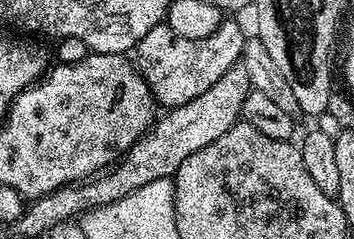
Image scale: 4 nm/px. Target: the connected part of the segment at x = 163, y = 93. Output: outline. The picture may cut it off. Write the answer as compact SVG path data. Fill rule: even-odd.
M228 19L221 22L218 30L210 34L210 38L197 40L182 38L170 31L167 23L161 22L136 45L134 56L138 61L140 75L152 92L153 101L157 105L164 104L165 109L177 108L210 90L210 86L214 86L214 82L218 82L226 70L237 65L244 50L245 39L246 33Z

